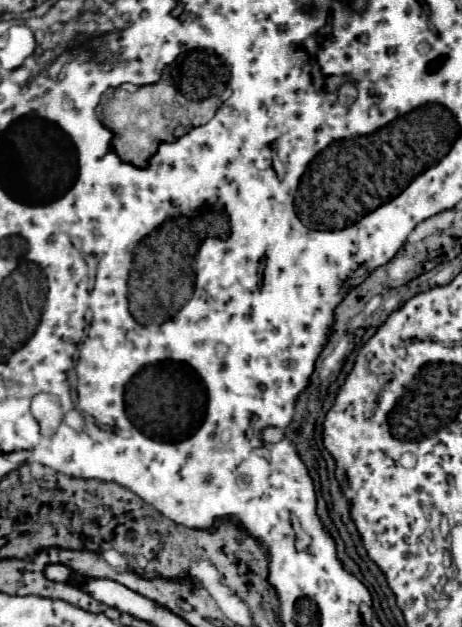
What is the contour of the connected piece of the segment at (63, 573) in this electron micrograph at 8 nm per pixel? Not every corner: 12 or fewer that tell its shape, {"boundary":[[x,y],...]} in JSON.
{"boundary":[[59,564],[45,570],[49,580],[69,582],[73,572]]}

